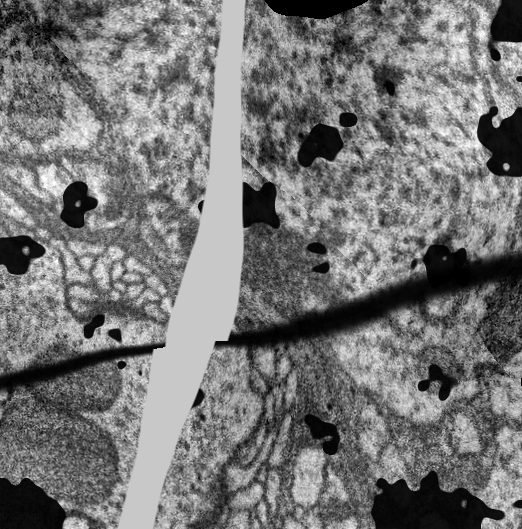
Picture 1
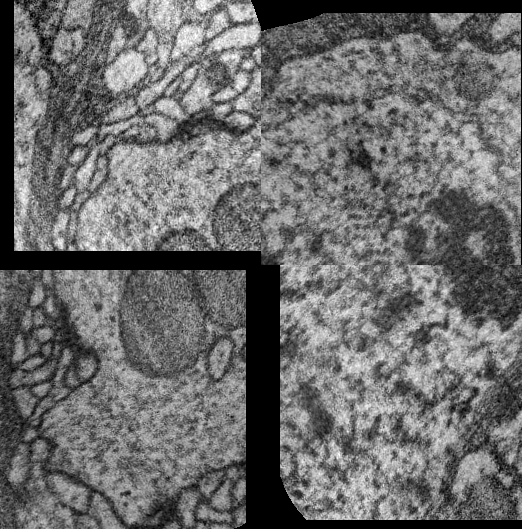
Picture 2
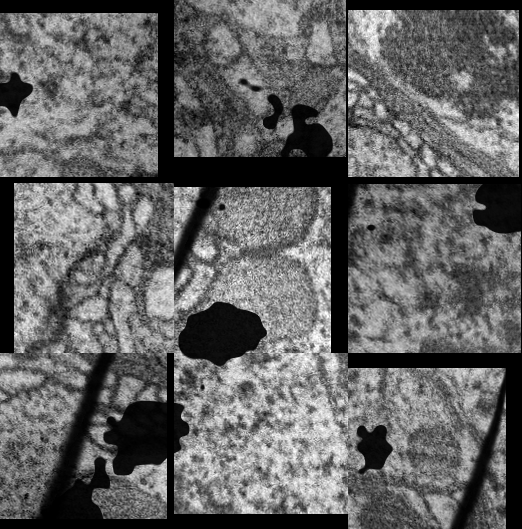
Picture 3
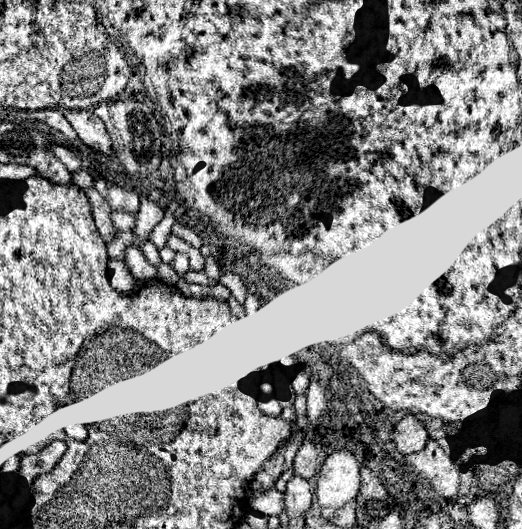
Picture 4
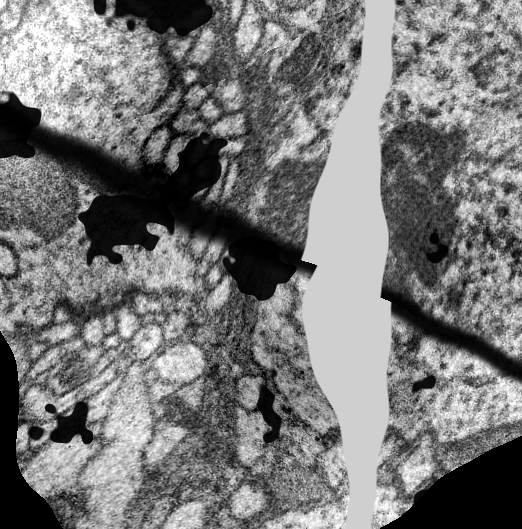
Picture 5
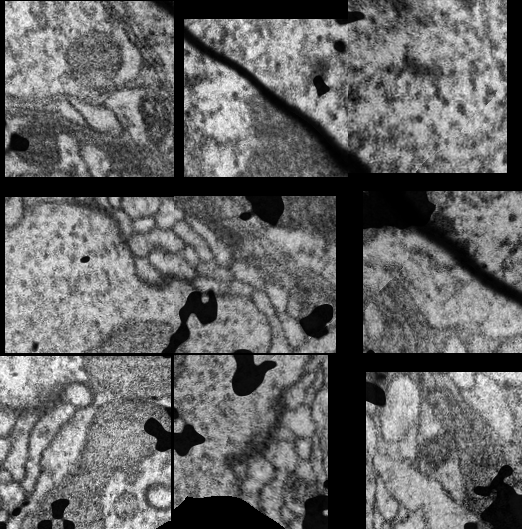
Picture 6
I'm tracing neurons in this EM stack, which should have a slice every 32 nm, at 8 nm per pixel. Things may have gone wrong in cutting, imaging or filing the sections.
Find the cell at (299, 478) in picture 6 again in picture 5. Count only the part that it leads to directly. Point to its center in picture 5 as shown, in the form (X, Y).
(66, 375)

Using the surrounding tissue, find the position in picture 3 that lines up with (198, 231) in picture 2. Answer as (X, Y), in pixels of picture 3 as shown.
(299, 242)

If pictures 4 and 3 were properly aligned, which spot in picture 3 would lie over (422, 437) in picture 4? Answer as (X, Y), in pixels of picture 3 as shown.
(237, 49)

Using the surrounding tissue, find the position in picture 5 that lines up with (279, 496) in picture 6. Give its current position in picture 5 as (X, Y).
(56, 360)

